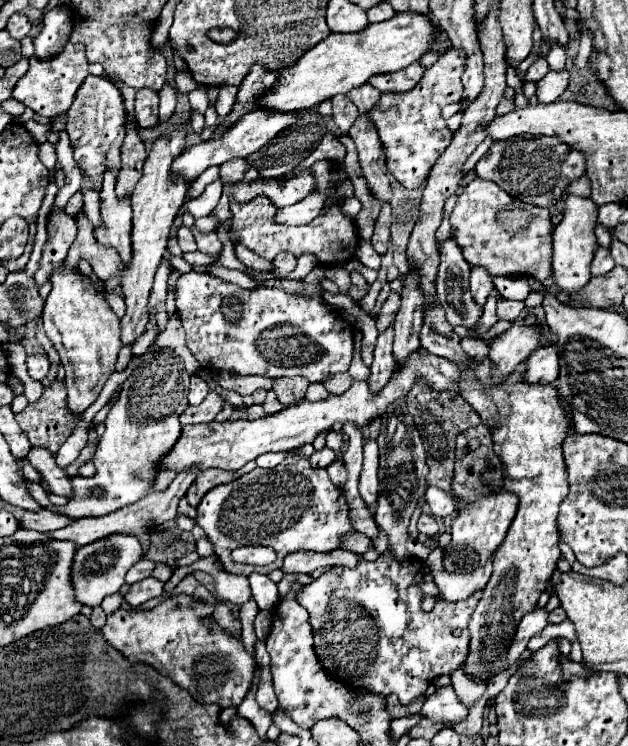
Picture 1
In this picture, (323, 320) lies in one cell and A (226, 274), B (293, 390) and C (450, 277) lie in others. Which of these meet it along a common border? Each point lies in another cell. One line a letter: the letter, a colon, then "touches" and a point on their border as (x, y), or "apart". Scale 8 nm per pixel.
A: touches (231, 282)
B: touches (293, 376)
C: apart

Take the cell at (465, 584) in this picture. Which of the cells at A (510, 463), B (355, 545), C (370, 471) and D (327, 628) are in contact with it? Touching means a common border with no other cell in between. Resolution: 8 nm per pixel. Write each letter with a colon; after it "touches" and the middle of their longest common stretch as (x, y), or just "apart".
A: touches (490, 573)
B: apart
C: apart
D: touches (433, 578)

